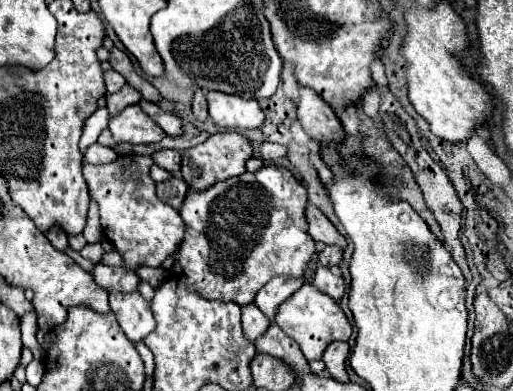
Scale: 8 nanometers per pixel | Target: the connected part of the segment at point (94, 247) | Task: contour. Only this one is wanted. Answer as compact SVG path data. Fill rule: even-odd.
M92 243L92 245L86 245L80 255L92 263L100 263L102 261L102 255L104 255L104 247L100 243Z

